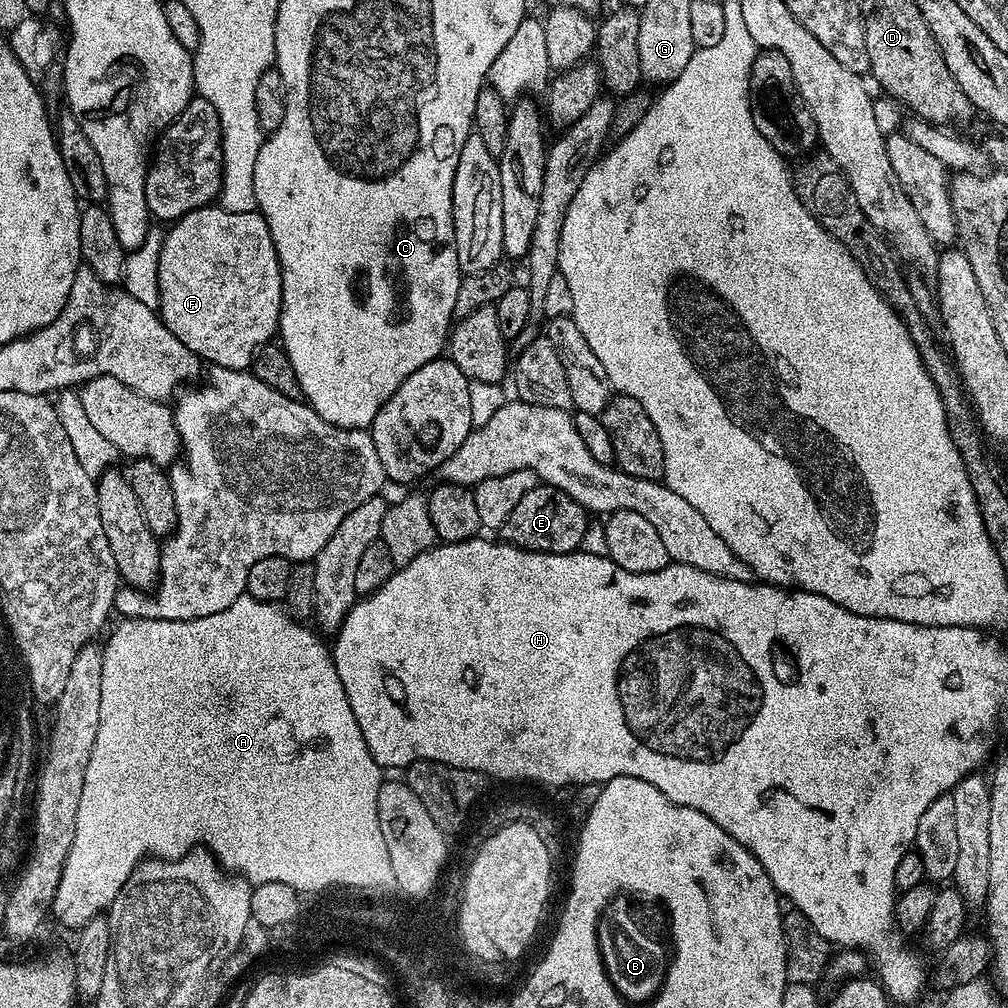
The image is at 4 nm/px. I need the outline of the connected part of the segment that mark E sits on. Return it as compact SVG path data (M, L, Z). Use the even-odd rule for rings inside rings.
M540 482L534 490L530 490L530 494L518 501L518 506L514 506L510 518L506 518L506 522L502 522L498 529L498 536L505 544L513 544L516 548L531 552L566 554L579 549L589 523L589 513L584 511L581 504L571 500L562 490Z

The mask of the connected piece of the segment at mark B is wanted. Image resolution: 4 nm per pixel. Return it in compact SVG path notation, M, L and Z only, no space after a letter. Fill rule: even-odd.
M617 898L600 913L600 922L596 926L600 957L610 982L629 1005L644 1006L648 1001L656 999L668 973L669 936L665 913L659 907L645 906L628 898Z

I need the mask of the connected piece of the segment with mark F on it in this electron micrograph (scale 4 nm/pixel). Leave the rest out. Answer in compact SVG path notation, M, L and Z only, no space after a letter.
M209 206L207 208L195 208L193 212L187 212L171 225L172 228L167 233L163 233L160 242L160 253L158 254L158 294L160 295L160 306L158 315L160 321L190 350L195 356L200 357L201 361L218 368L229 368L243 372L251 369L252 357L262 345L269 343L277 335L280 327L280 306L282 304L282 270L278 262L278 254L274 242L270 238L270 228L266 226L264 217L259 211L254 212L231 212L219 206Z

